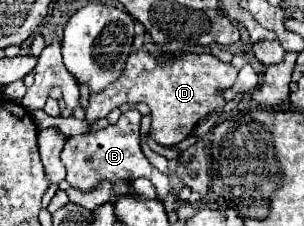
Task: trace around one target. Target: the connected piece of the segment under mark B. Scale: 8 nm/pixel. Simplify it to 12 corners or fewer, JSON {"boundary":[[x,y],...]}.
{"boundary":[[137,109],[115,125],[69,137],[67,181],[89,191],[101,179],[145,177],[163,203],[171,193],[139,145]]}

